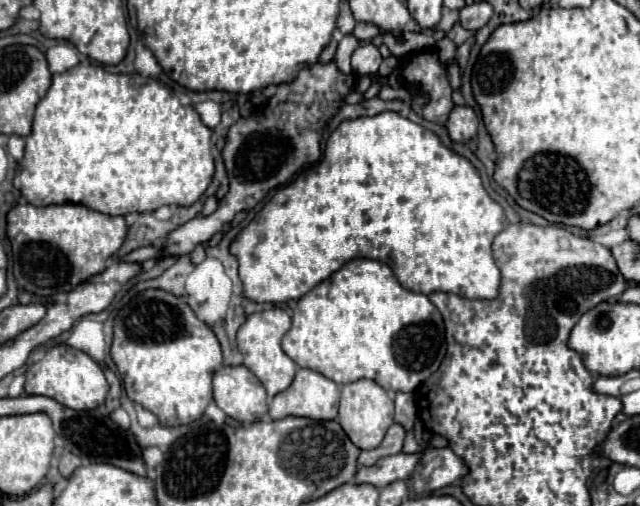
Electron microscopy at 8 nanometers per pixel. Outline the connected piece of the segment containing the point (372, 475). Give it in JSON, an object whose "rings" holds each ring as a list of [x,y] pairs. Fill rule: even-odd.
{"rings":[[[425,448],[417,454],[399,452],[399,454],[381,458],[377,464],[369,468],[361,466],[355,476],[355,484],[373,484],[377,488],[385,488],[389,482],[407,480],[415,472],[415,468],[421,464],[423,454],[425,454]]]}

